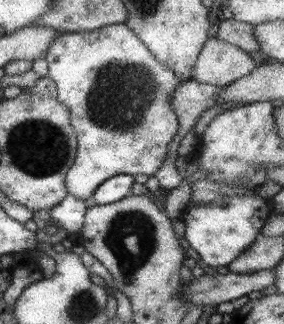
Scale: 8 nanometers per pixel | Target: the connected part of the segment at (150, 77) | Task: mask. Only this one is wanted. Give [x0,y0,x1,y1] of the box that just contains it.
[45,24,184,200]

